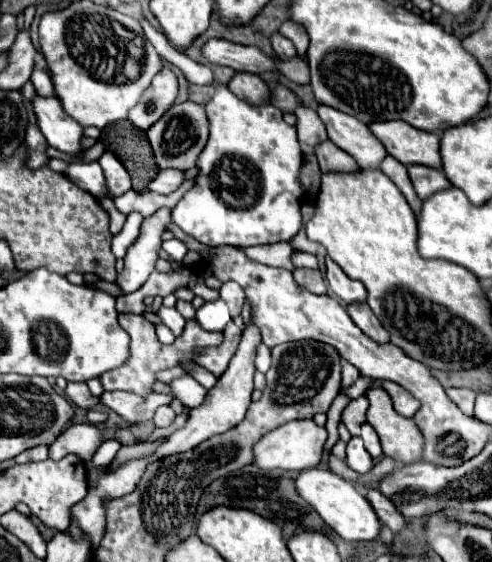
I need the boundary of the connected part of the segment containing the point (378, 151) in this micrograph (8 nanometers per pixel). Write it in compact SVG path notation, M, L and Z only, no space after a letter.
M319 105L317 113L327 127L329 139L337 147L347 151L359 163L361 169L379 169L387 153L381 141L377 141L373 133L369 133L369 127L365 123L327 105Z

